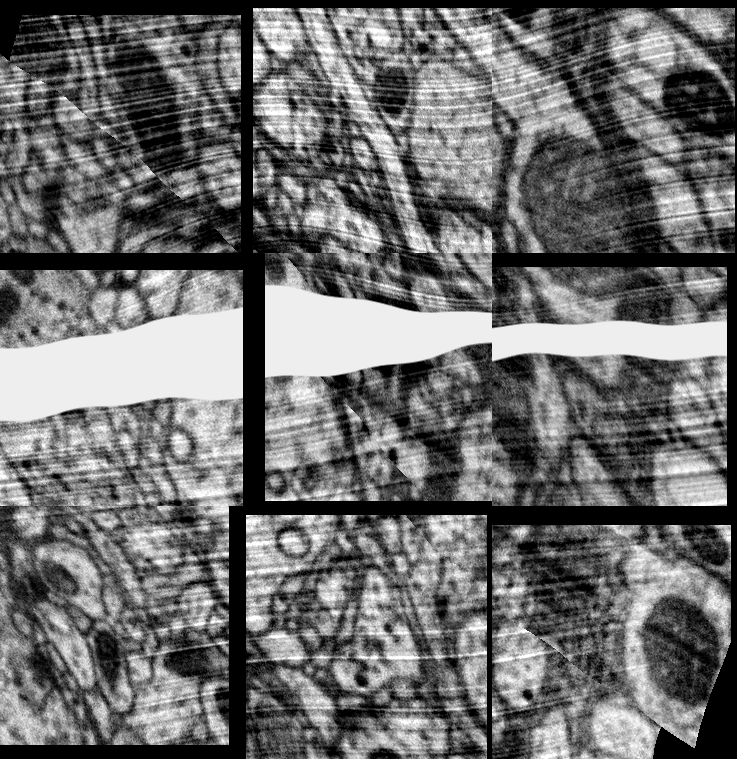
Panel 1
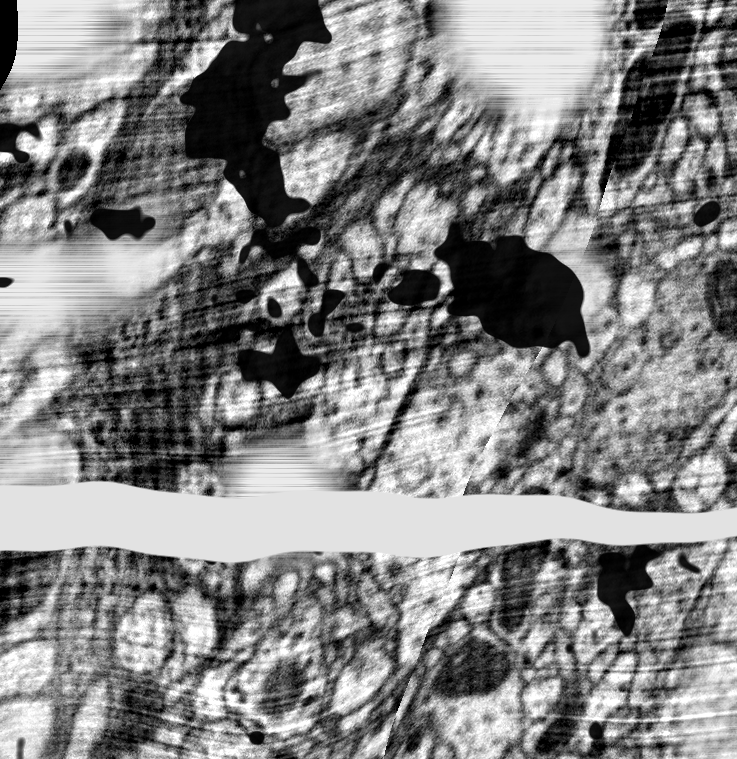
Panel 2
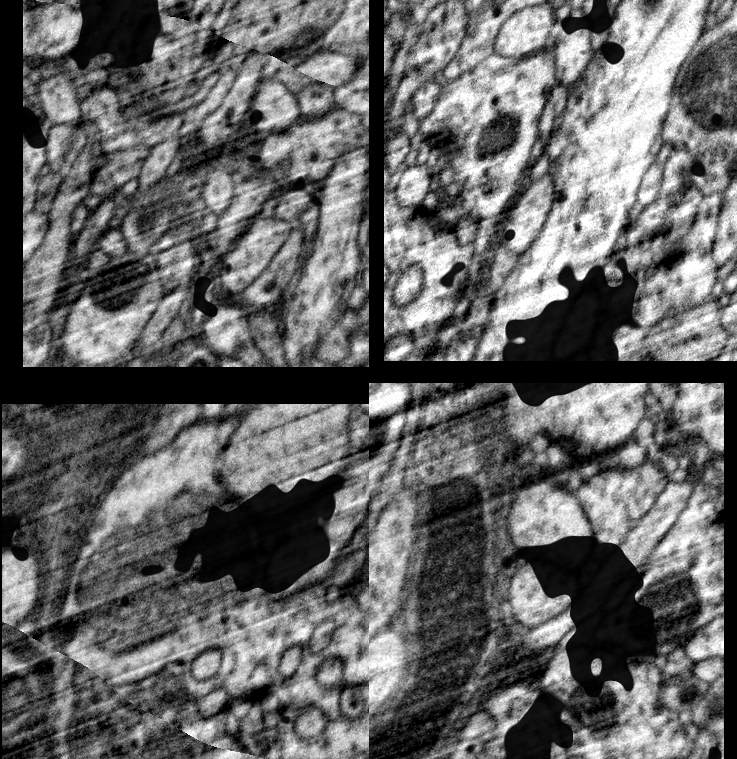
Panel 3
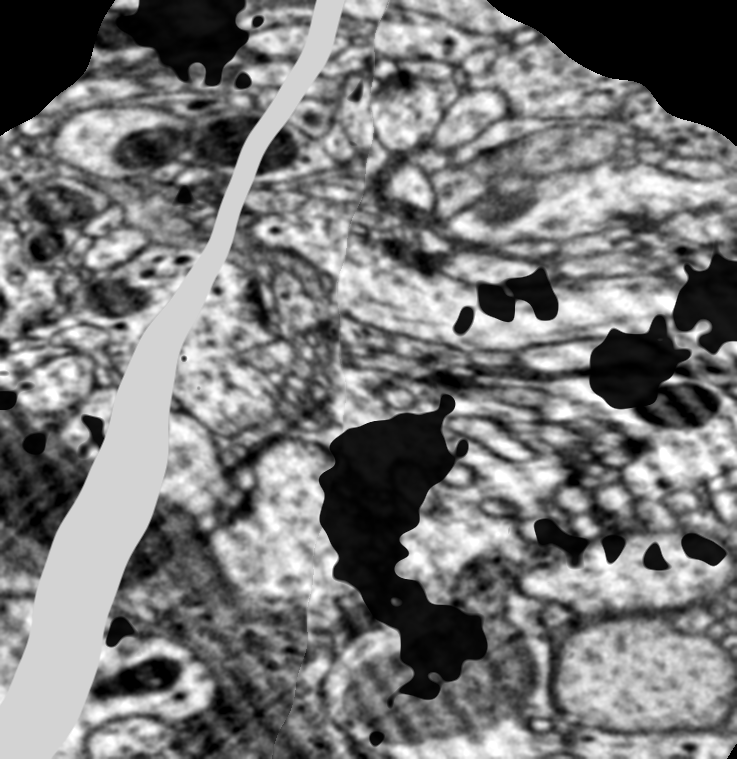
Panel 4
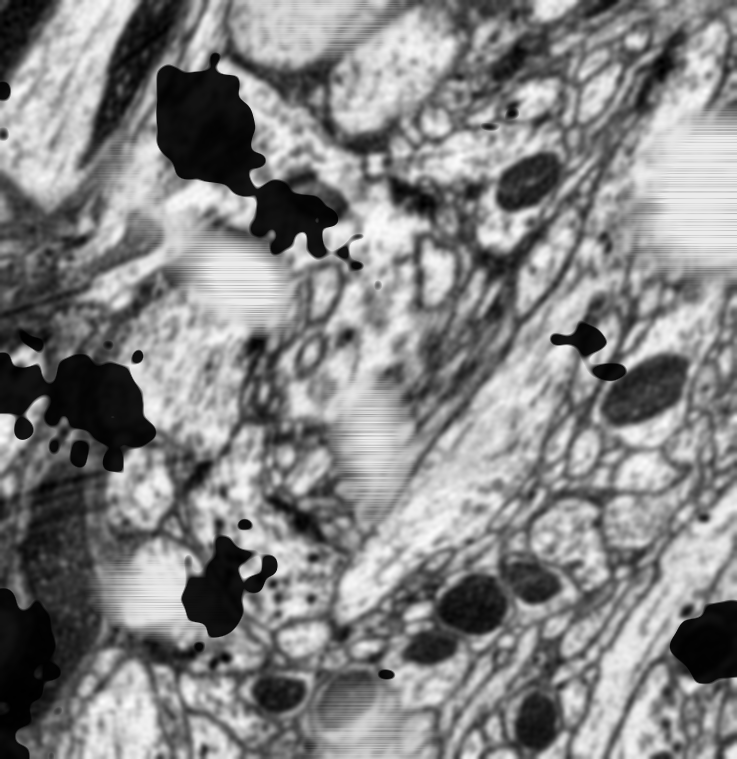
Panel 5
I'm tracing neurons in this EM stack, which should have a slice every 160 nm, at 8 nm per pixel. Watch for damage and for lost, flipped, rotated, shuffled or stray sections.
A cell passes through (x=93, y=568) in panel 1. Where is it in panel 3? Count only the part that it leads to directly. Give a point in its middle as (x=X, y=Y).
(x=264, y=237)

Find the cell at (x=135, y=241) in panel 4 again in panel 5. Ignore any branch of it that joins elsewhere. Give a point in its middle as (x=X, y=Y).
(x=307, y=637)

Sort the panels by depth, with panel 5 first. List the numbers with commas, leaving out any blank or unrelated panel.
5, 4, 3, 2, 1

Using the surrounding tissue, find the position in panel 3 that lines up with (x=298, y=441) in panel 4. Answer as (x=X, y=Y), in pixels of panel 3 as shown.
(x=633, y=428)

